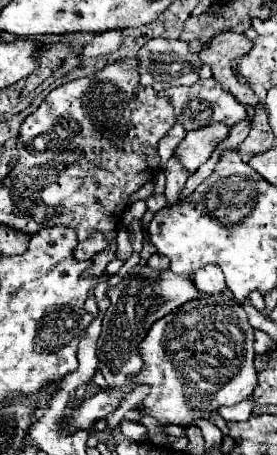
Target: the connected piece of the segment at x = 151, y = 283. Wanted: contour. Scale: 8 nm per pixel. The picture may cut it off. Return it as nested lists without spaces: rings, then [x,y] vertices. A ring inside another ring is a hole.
[[[148,266],[132,268],[116,290],[108,290],[108,298],[112,304],[102,320],[102,332],[98,338],[98,360],[100,360],[98,370],[106,378],[108,386],[114,388],[128,386],[130,378],[136,376],[144,366],[138,344],[144,340],[150,326],[168,312],[172,312],[174,308],[178,308],[180,304],[184,304],[186,300],[198,296],[200,294],[194,288],[192,276],[176,276],[170,270],[158,272]]]

